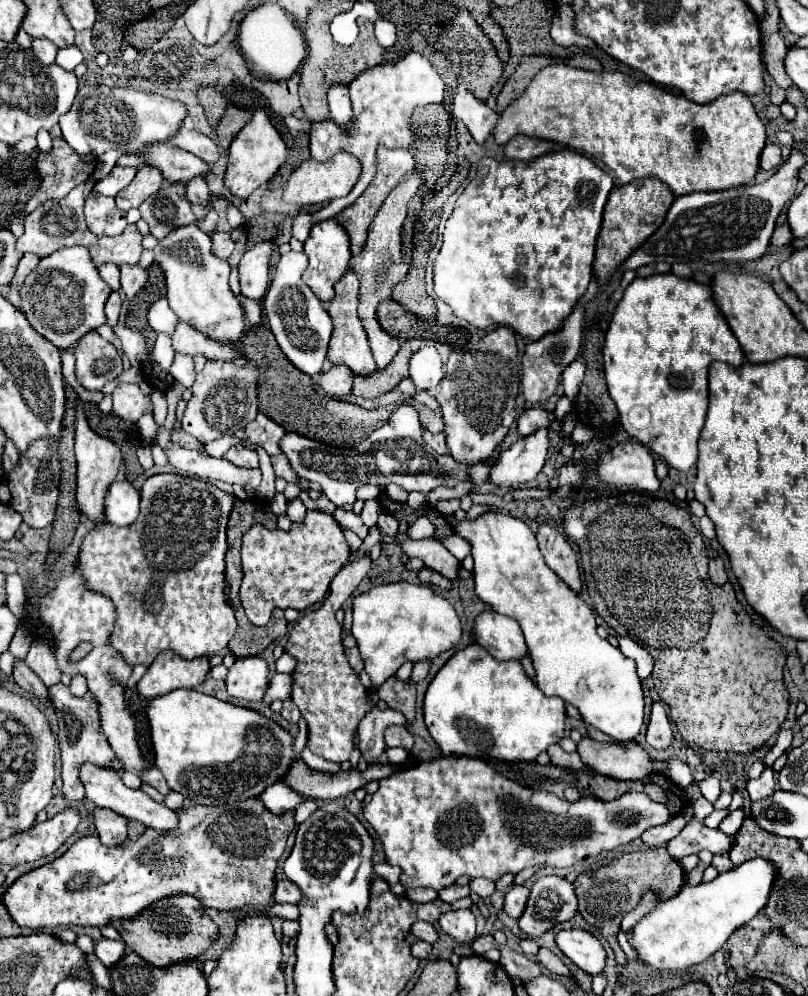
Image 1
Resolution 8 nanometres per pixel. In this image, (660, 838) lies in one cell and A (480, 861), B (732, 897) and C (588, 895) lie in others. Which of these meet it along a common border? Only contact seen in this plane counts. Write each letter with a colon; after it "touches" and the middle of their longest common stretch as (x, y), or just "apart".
A: touches (653, 826)
B: apart
C: touches (653, 847)

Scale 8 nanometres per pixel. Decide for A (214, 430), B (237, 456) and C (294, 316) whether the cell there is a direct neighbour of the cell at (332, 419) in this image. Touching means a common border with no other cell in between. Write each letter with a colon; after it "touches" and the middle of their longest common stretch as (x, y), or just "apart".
A: touches (258, 381)
B: apart
C: touches (285, 354)

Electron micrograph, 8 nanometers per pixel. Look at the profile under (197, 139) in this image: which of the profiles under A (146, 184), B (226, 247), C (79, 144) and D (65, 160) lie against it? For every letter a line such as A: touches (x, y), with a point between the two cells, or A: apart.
A: apart
B: apart
C: touches (175, 135)
D: apart

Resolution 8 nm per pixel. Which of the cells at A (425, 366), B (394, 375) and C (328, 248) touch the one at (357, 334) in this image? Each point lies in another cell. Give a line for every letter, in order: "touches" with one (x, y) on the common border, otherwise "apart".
A: apart
B: touches (366, 374)
C: touches (334, 286)

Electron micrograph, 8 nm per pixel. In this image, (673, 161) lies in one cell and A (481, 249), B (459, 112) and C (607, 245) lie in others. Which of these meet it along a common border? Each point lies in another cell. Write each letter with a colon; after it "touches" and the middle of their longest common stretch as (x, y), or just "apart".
A: touches (592, 159)
B: touches (495, 125)
C: touches (651, 176)

